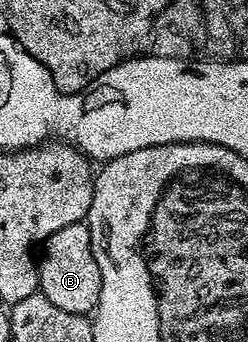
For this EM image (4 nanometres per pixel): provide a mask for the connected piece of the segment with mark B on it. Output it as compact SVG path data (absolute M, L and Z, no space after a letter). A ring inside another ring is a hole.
M86 223L65 226L43 241L37 256L39 266L39 291L53 306L69 310L69 314L87 316L94 313L99 304L101 270L97 270L97 258L93 258L91 235Z

